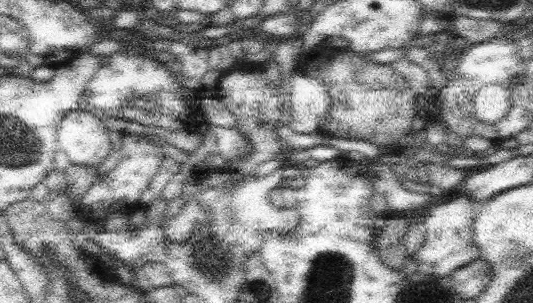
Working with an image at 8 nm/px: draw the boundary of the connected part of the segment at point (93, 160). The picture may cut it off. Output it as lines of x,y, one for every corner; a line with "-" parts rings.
70,111
56,133
56,149
68,157
70,165
98,169
108,159
110,147
108,131
94,111

